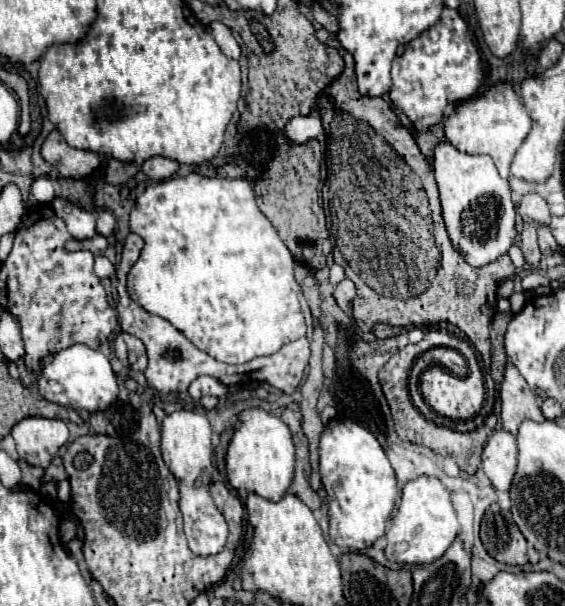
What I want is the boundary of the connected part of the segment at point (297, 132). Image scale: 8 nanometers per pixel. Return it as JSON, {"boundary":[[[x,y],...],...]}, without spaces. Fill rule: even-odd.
{"boundary":[[[298,116],[292,118],[286,126],[286,134],[294,144],[304,144],[310,138],[316,138],[322,132],[322,122],[318,116]]]}

